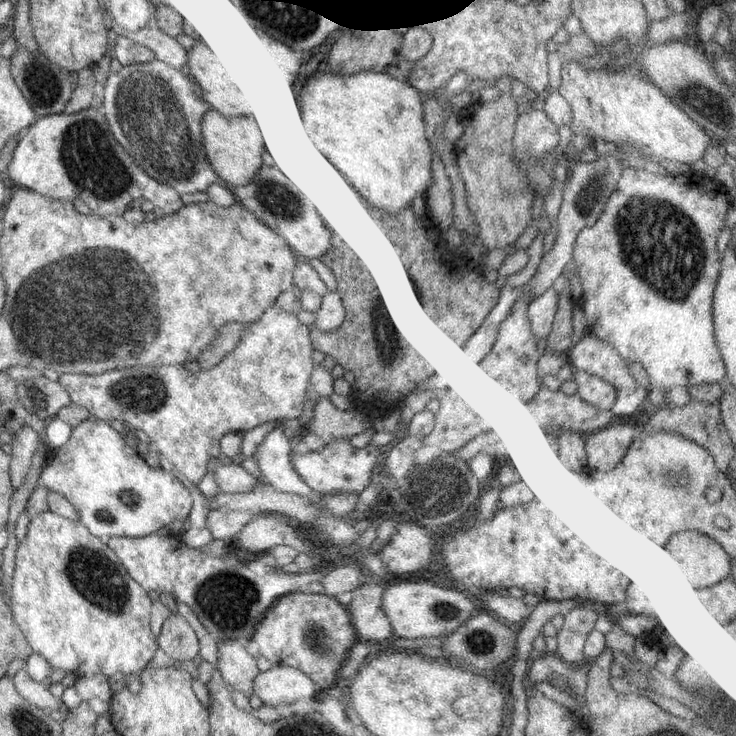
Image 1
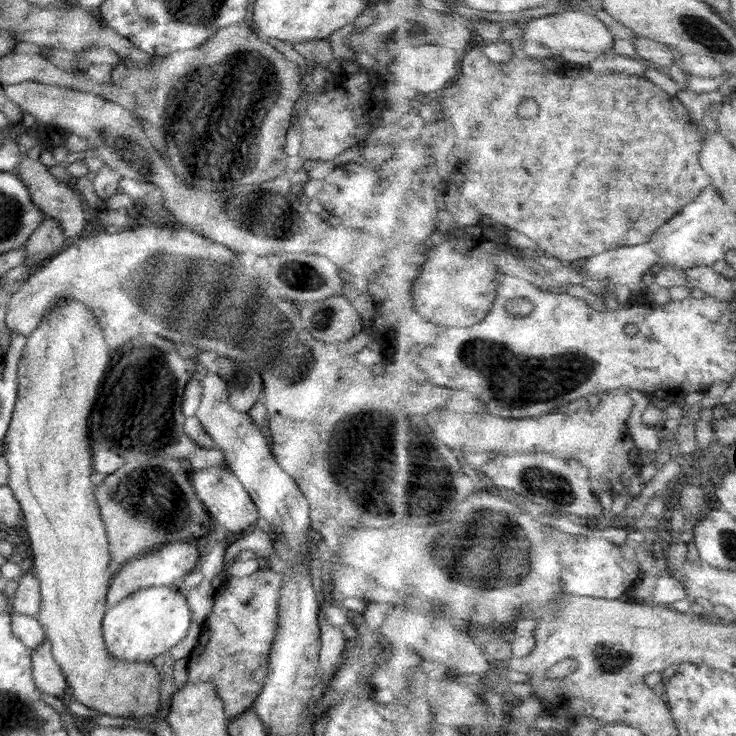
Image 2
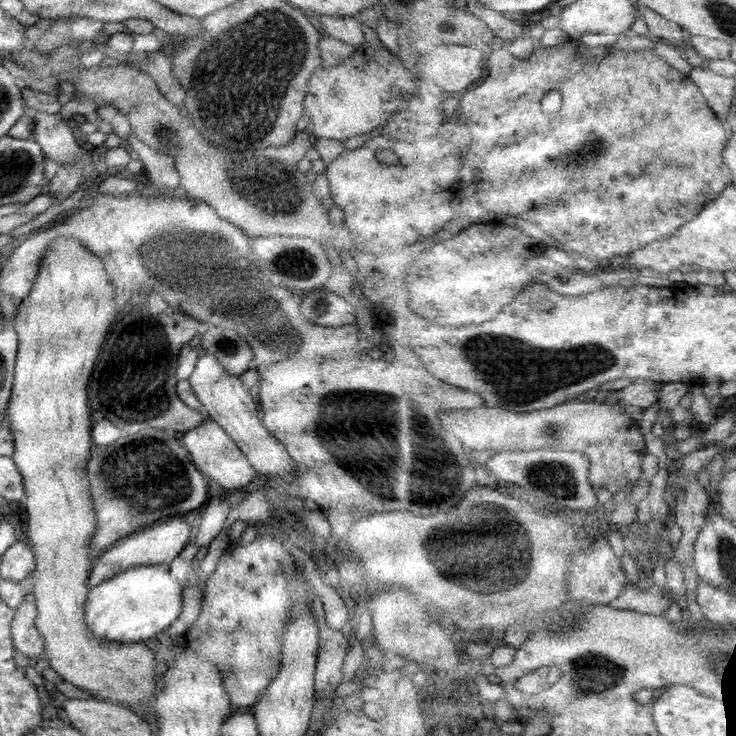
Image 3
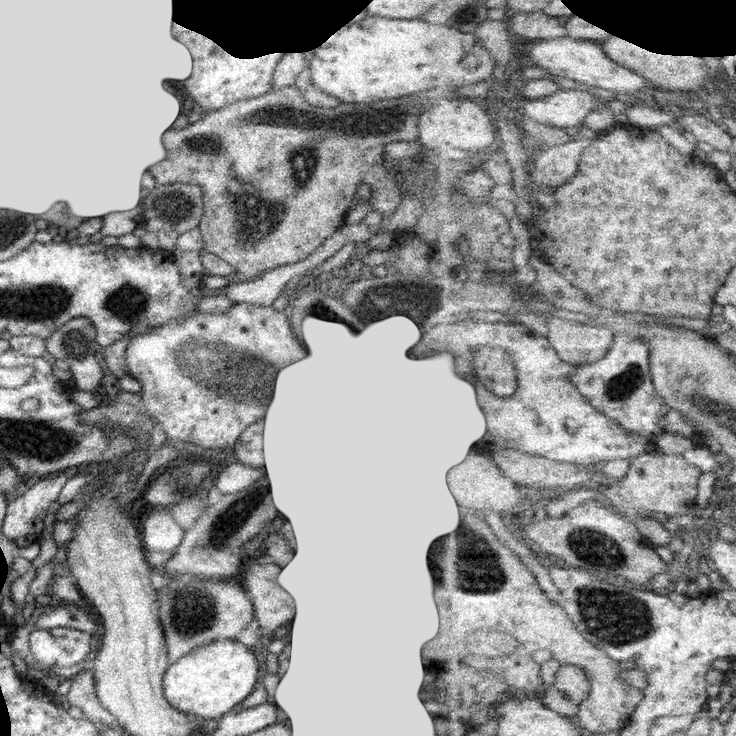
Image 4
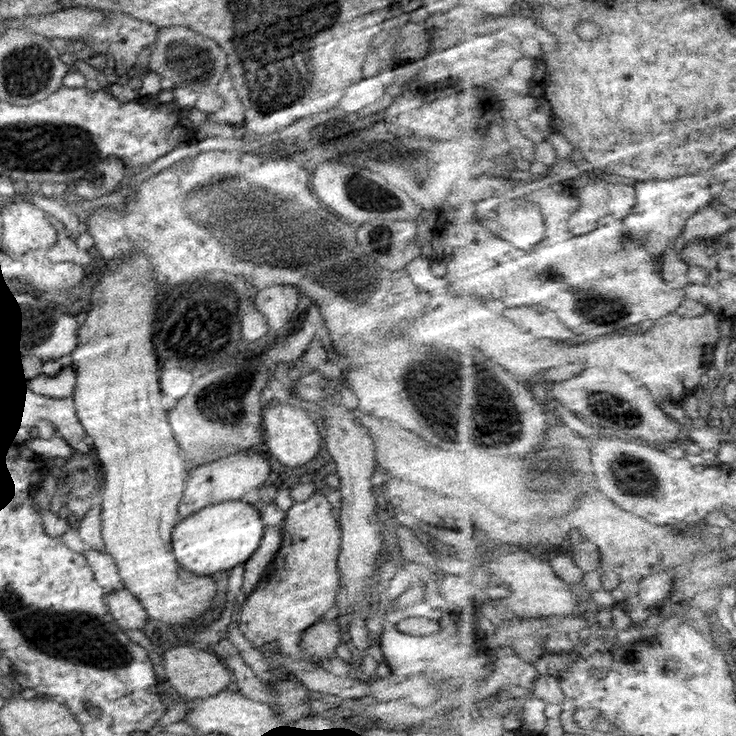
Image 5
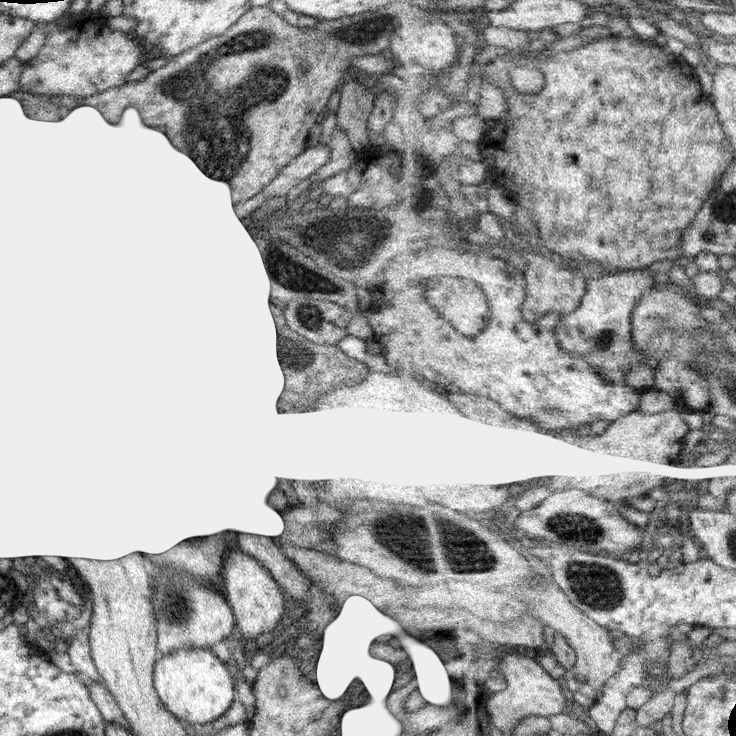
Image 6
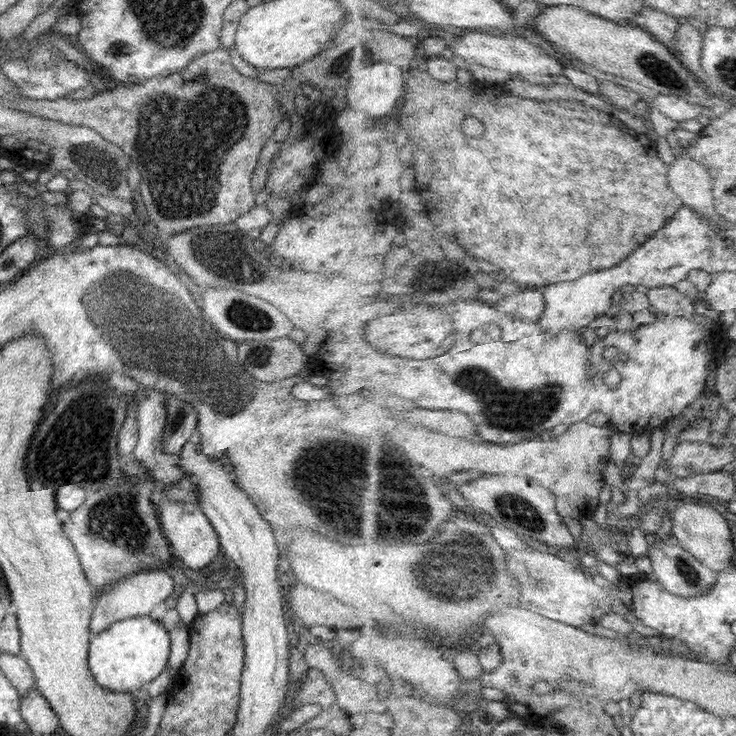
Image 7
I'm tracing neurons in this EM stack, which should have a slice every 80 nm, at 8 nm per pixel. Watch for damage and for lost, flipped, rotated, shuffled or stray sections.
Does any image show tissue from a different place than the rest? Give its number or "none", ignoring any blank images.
1

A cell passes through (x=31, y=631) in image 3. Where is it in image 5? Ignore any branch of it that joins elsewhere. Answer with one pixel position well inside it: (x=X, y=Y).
(x=122, y=607)

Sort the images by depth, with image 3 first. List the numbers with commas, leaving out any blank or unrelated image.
3, 2, 7, 5, 6, 4

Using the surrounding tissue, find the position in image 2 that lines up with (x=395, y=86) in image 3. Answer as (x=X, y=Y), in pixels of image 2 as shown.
(x=370, y=97)

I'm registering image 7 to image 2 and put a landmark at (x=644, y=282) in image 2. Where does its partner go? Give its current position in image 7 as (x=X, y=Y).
(x=609, y=307)

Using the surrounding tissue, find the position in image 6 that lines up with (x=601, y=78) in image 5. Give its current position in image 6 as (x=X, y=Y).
(x=547, y=137)

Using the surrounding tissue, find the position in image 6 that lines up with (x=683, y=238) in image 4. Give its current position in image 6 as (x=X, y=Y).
(x=657, y=163)

